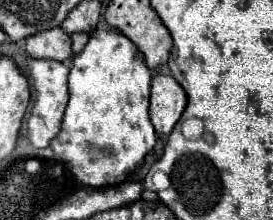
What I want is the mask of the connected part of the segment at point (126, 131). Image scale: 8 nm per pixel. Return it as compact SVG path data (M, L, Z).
M91 31L89 43L73 57L63 129L51 141L51 149L69 163L79 183L87 187L119 185L153 149L157 135L149 121L149 85L151 71L129 37L119 31Z

